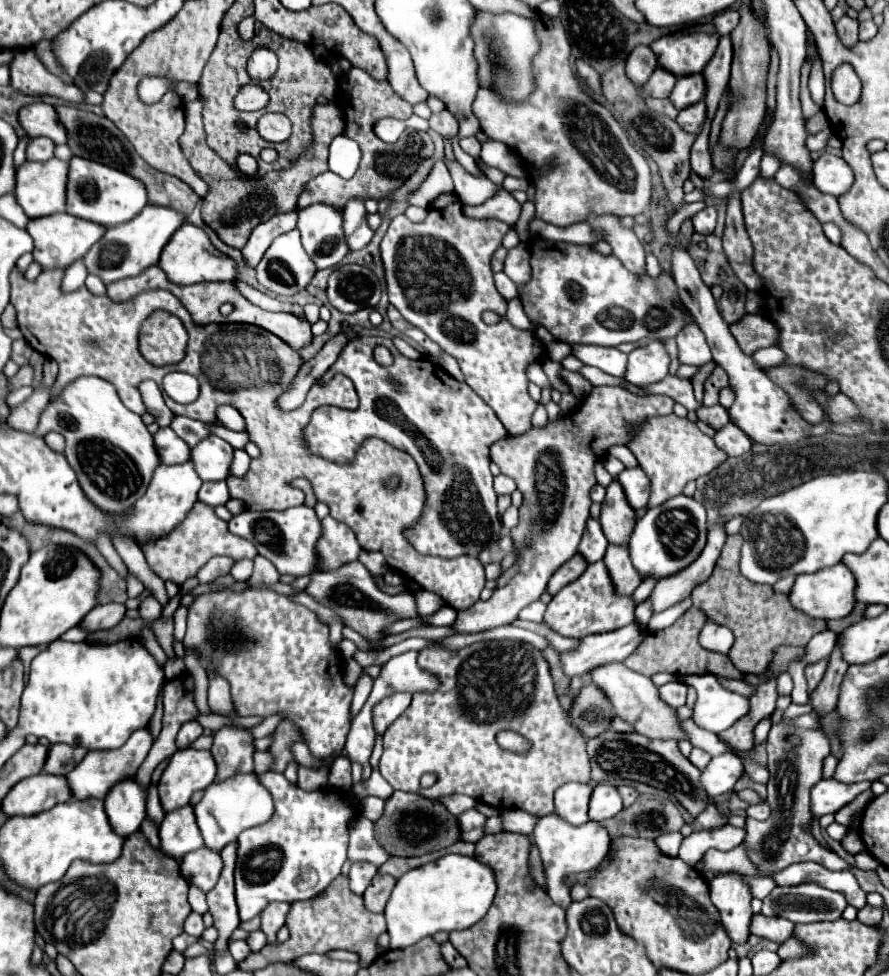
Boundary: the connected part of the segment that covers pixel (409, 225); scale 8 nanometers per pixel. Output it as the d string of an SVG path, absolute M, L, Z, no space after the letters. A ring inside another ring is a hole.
M444 194L436 198L430 208L438 210L442 218L438 220L438 216L428 216L424 222L414 224L412 220L404 218L404 214L400 214L390 222L390 228L380 244L390 304L396 306L410 324L420 328L446 354L458 360L466 384L496 412L496 416L510 434L524 434L532 428L530 418L536 410L536 402L528 394L530 380L526 376L526 370L530 364L542 362L546 350L544 344L538 342L538 336L534 332L514 328L506 320L508 302L494 286L494 272L490 260L492 254L502 246L502 238L510 226L500 220L472 220L464 216L462 204L458 202L458 198L454 198L454 194ZM486 310L498 314L502 318L502 326L488 326L482 320L482 314Z

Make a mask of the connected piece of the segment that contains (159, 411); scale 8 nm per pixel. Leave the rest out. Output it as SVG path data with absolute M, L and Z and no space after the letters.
M144 380L144 382L138 386L138 390L140 390L140 394L142 394L146 412L154 416L154 420L156 420L158 426L168 426L174 414L172 414L172 412L168 410L168 406L164 404L160 388L158 388L152 380Z

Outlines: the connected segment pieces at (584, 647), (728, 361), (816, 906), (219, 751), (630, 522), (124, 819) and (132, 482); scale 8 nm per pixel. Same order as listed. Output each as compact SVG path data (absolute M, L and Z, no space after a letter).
M636 622L622 630L584 636L574 650L560 652L562 672L566 672L568 678L586 678L598 666L626 660L640 646L642 638L642 630Z
M684 248L674 250L672 274L674 274L674 280L678 284L680 298L694 314L700 330L706 334L714 362L718 366L722 366L730 378L730 388L736 394L736 400L730 406L732 422L738 428L742 428L758 444L794 444L794 442L808 438L812 424L800 416L800 412L794 408L790 396L768 378L768 374L754 362L754 358L738 346L734 334L730 332L730 326L718 314L718 308L716 308L716 302L714 302L710 288L702 282L692 258L688 256L688 252Z
M818 884L776 886L762 906L766 916L786 916L792 922L824 922L842 916L848 906L842 892L822 888Z
M220 728L212 744L212 756L218 766L216 782L222 782L234 774L254 772L252 754L254 754L254 744L252 736L246 730Z
M612 480L612 484L606 488L606 498L602 502L602 512L598 520L610 544L616 546L628 544L630 534L636 526L636 510L626 500L626 494L618 480Z
M134 780L120 782L106 796L104 808L112 830L118 836L128 838L140 828L146 816L146 792Z
M80 376L74 382L66 384L56 396L52 396L48 400L44 412L40 414L40 422L34 432L36 436L38 436L38 430L56 430L66 438L64 454L66 454L72 470L76 472L82 490L86 490L86 496L96 506L102 506L104 510L110 510L110 512L126 510L130 504L134 504L146 492L152 472L160 464L156 446L152 442L152 434L146 430L146 424L142 422L142 418L138 414L134 414L132 410L128 410L120 402L120 398L110 382L96 378L96 376Z

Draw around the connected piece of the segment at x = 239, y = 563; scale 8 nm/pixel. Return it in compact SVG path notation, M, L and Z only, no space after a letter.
M236 560L230 574L238 580L238 582L244 582L250 578L252 574L252 560Z

